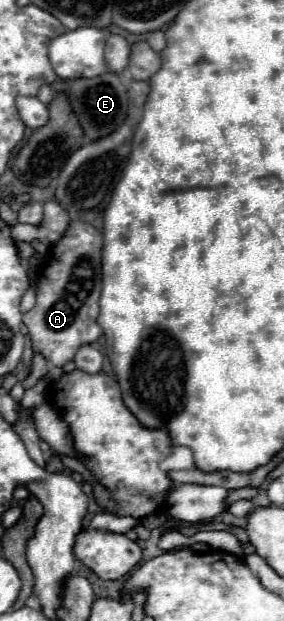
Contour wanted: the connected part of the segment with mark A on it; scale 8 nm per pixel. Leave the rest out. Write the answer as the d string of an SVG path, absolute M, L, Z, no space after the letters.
M71 221L63 239L51 249L47 265L37 281L37 305L23 315L23 323L33 343L33 351L45 355L55 367L73 361L77 349L95 343L101 335L97 325L101 297L101 247L103 235L89 223Z

